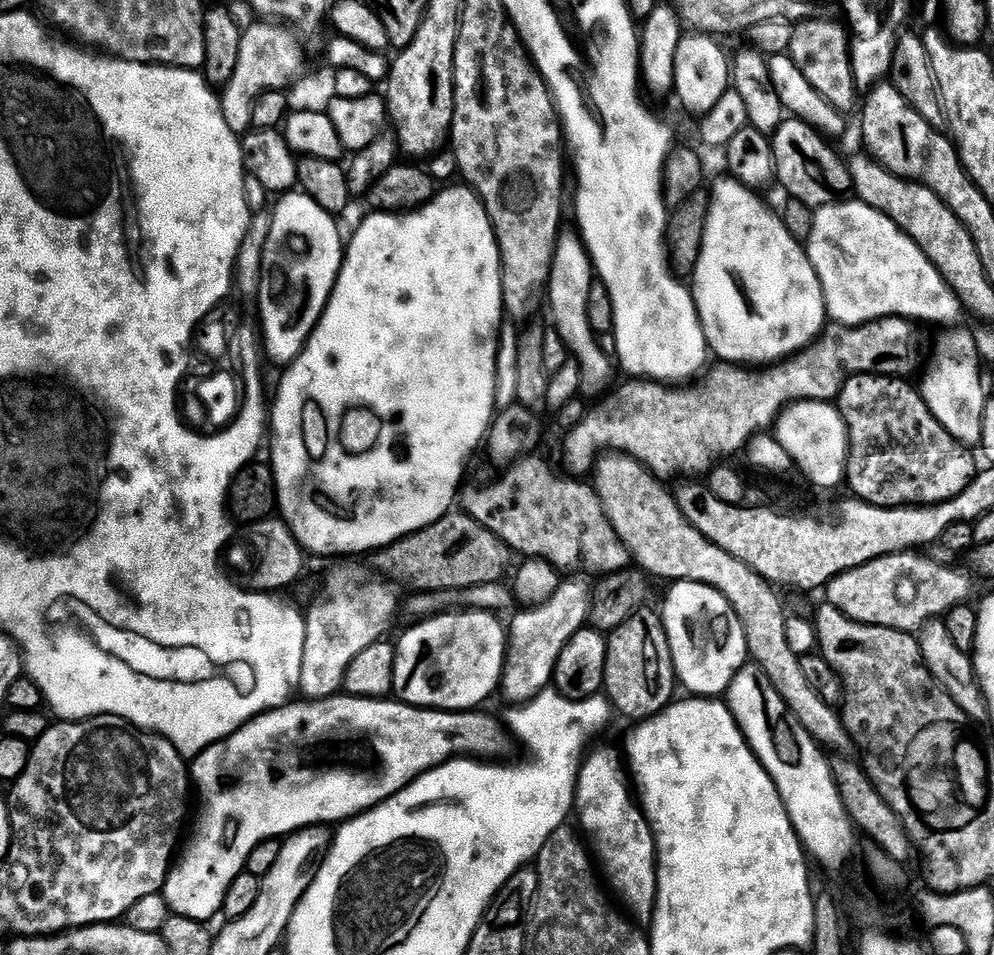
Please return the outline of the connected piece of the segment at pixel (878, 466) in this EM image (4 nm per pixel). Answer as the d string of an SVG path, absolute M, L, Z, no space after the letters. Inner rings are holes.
M852 376L844 384L838 397L838 407L847 420L853 437L858 434L858 424L874 424L884 420L884 424L898 426L898 438L888 438L886 456L872 456L865 451L862 456L864 469L856 484L855 495L879 508L902 508L905 506L927 506L952 500L971 486L978 475L976 460L969 449L947 432L938 422L924 400L921 389L915 388L907 379L884 376L884 398L880 398L880 376Z

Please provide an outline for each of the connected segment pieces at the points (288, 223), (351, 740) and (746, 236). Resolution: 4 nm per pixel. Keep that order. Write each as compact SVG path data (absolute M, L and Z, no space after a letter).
M293 190L281 195L279 200L280 205L274 208L274 215L279 220L284 220L282 228L288 228L292 232L302 232L310 238L310 242L314 242L314 266L316 266L316 274L322 274L322 278L316 278L318 284L314 286L312 306L310 306L310 312L306 314L306 320L308 320L306 328L315 332L324 316L324 311L332 300L332 291L336 289L336 280L340 277L340 269L344 266L346 240L345 237L340 237L340 228L336 225L337 217L322 206L318 206L318 202L314 202L314 198L310 198L307 192Z
M337 694L323 702L288 702L283 707L273 708L271 712L263 712L261 716L251 720L250 723L242 725L233 736L225 740L219 740L211 744L209 748L195 757L190 764L190 780L200 791L200 817L196 820L196 829L192 832L192 841L188 849L179 857L178 862L173 863L168 880L164 883L162 895L168 903L169 913L177 916L185 916L191 920L201 922L211 921L211 916L220 916L226 894L240 873L249 867L248 859L256 852L259 844L272 840L275 836L287 838L301 830L311 829L313 826L336 826L341 822L351 821L353 818L363 817L385 804L392 796L399 796L404 789L410 788L412 783L422 774L426 774L432 768L440 764L446 764L453 758L460 758L467 754L472 758L494 758L496 754L502 753L510 741L510 732L503 723L500 724L492 716L487 716L484 710L469 710L466 712L442 712L439 708L415 708L412 704L405 704L396 698L369 698L364 694Z
M743 186L735 187L729 192L724 188L718 189L716 197L713 195L710 200L708 219L704 226L704 243L700 249L700 258L694 265L694 271L696 271L696 288L694 284L696 307L700 310L700 319L704 321L704 333L708 335L711 351L715 355L717 352L722 359L729 360L732 364L772 364L775 360L784 360L787 356L793 355L792 357L795 357L797 354L803 353L825 331L825 329L823 330L824 320L829 319L828 301L824 299L824 287L811 258L808 257L805 245L790 234L784 221L765 201L764 205L756 197L759 195L755 191Z

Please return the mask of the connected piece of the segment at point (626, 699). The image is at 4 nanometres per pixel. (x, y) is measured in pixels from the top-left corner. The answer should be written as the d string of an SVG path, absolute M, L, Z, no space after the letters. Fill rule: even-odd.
M659 611L635 612L611 633L608 642L608 669L604 679L607 699L613 709L635 722L657 716L673 703L677 695L678 677L670 650L670 638L664 629L664 617Z

